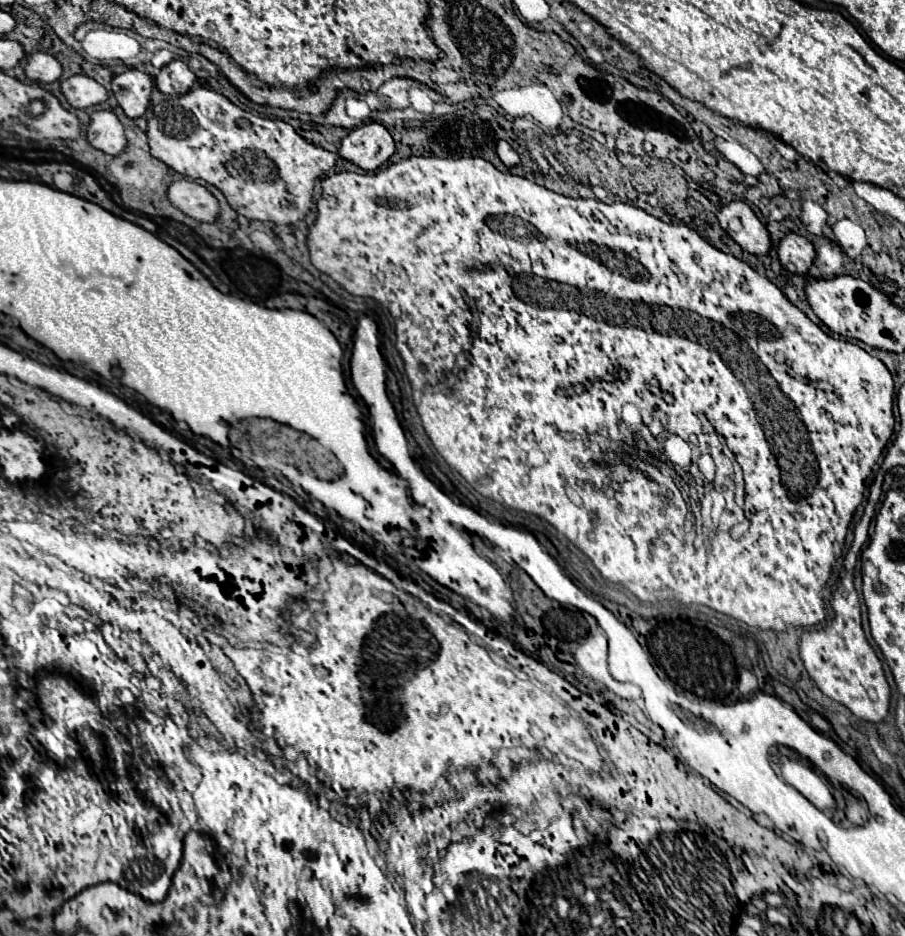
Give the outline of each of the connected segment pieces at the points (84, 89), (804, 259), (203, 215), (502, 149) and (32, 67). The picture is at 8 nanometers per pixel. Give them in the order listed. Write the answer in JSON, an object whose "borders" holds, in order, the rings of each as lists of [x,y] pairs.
{"borders":[[[[83,74],[63,80],[61,92],[73,108],[89,108],[103,104],[107,100],[107,90],[101,84],[97,84],[93,78],[87,78]]],[[[789,232],[779,244],[779,262],[789,272],[807,274],[809,266],[813,264],[813,258],[815,258],[813,244],[799,234]]],[[[193,180],[173,182],[167,188],[167,196],[175,208],[199,222],[215,222],[219,214],[219,204],[213,194]]],[[[499,140],[499,144],[497,144],[497,156],[499,156],[499,160],[507,166],[507,168],[511,168],[511,166],[515,166],[517,162],[519,162],[519,154],[509,146],[509,142],[505,142],[505,140]]],[[[33,52],[25,64],[27,78],[39,84],[49,84],[59,80],[61,72],[63,72],[61,64],[47,52]]]]}

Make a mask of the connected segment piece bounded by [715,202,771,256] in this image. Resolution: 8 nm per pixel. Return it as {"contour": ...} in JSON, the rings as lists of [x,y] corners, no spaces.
{"contour":[[[729,202],[717,210],[717,220],[721,228],[749,254],[767,254],[771,248],[769,232],[753,214],[745,202]]]}

